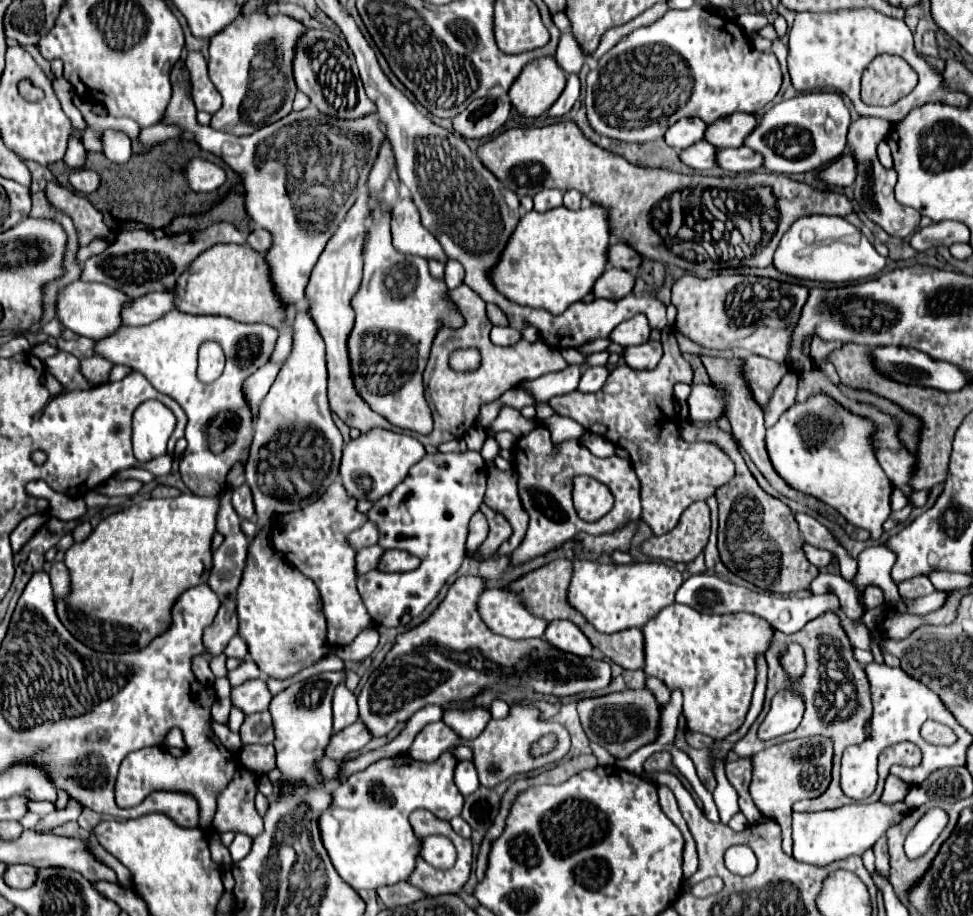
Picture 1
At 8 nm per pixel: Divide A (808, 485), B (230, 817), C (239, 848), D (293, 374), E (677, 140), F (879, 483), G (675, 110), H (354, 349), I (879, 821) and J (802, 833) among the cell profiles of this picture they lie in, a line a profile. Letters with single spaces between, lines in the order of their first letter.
A F
B
C
D
E
G
H
I J

